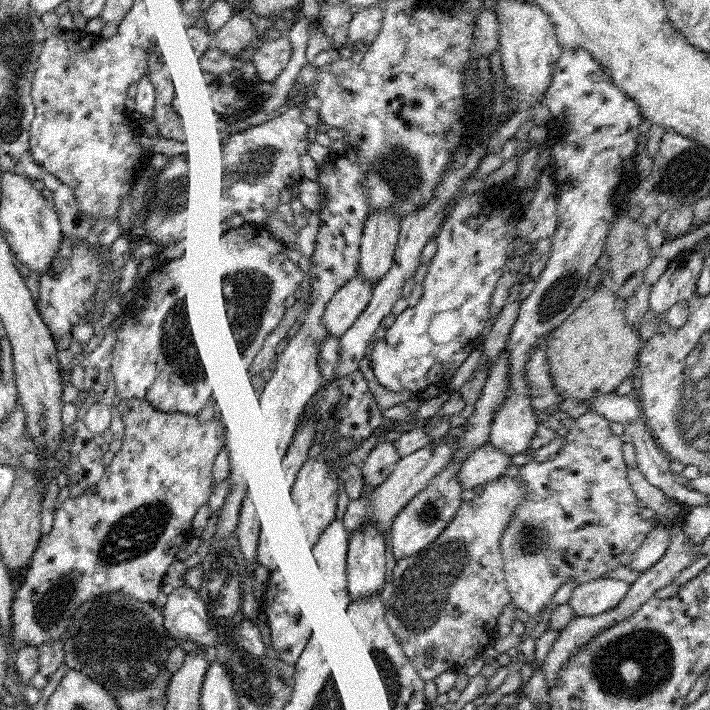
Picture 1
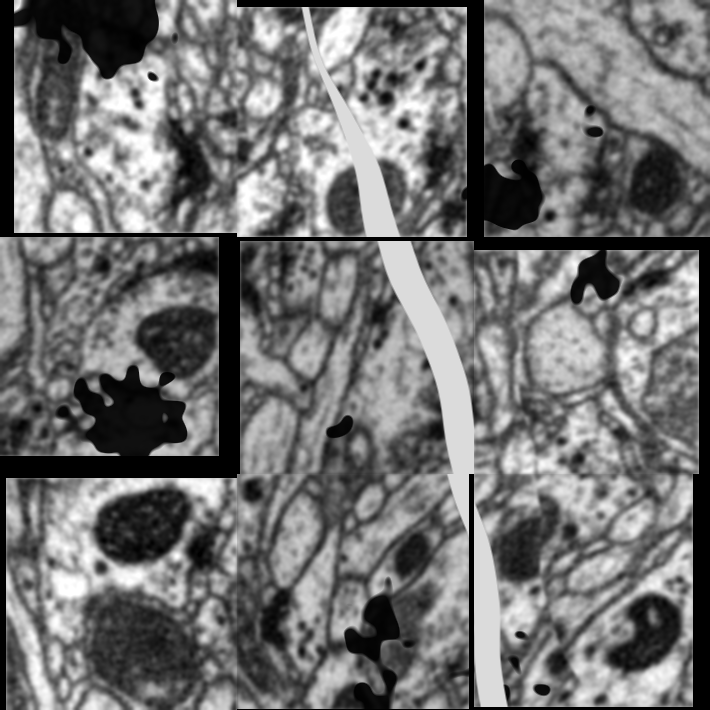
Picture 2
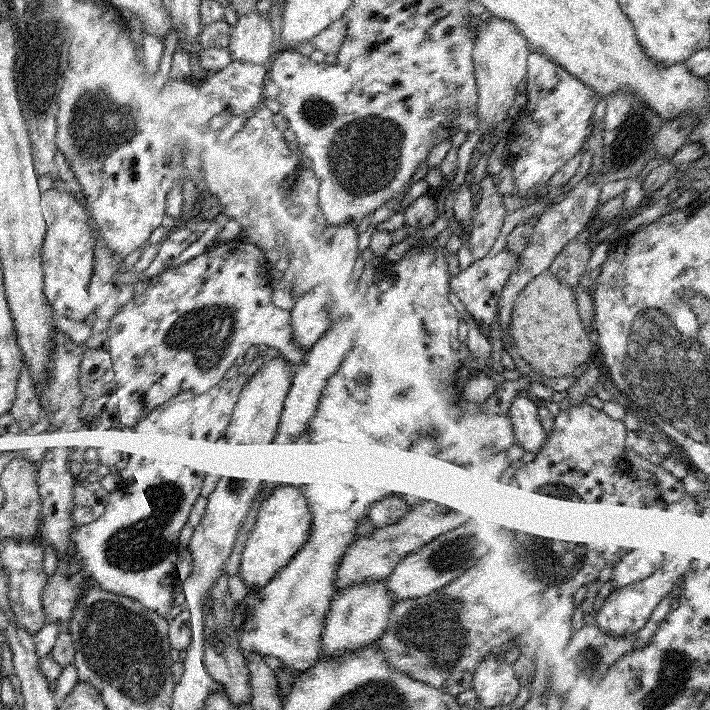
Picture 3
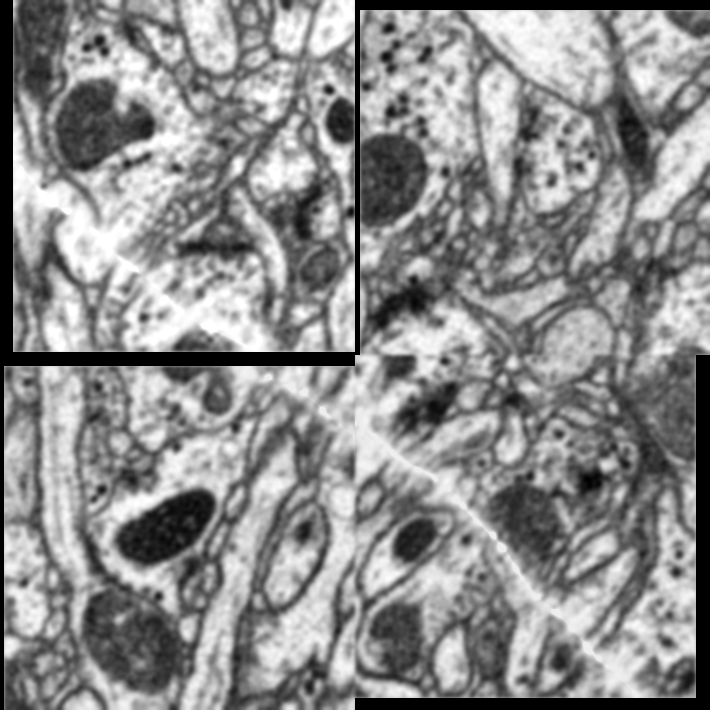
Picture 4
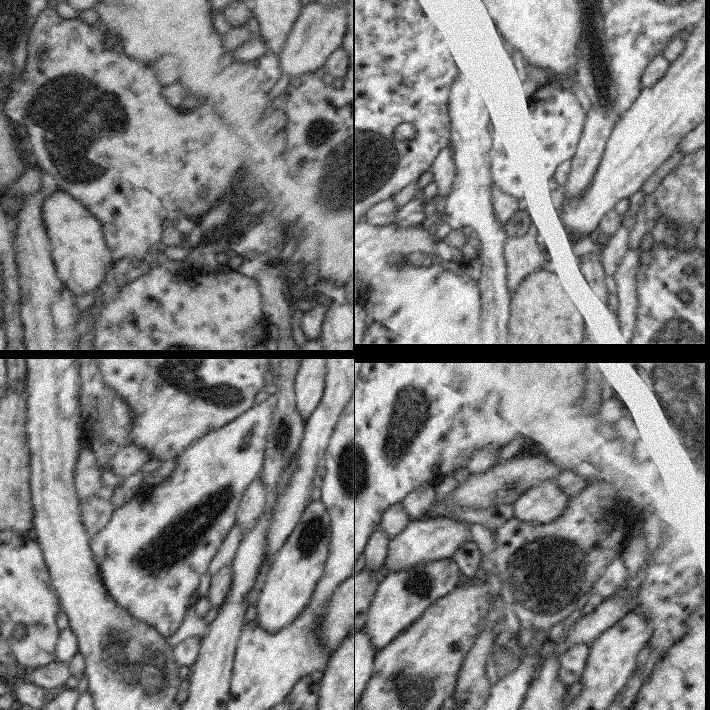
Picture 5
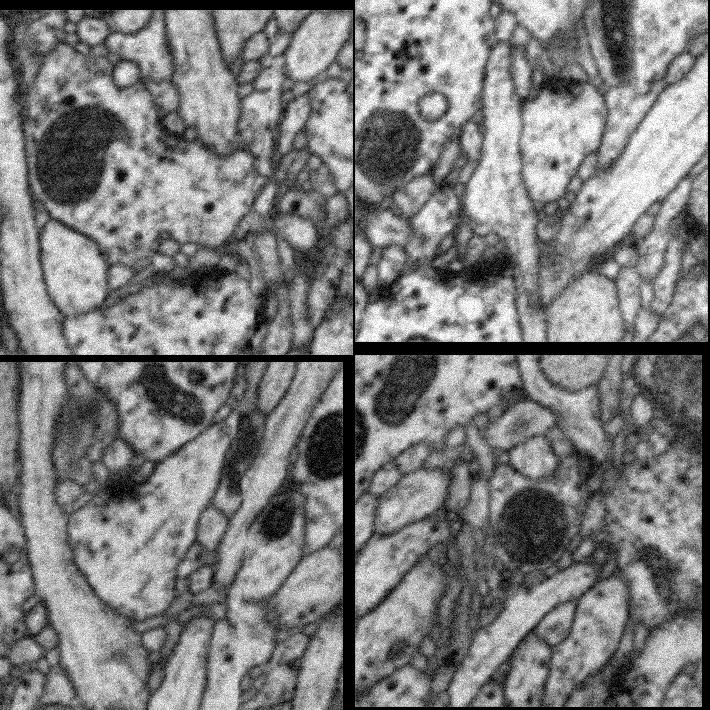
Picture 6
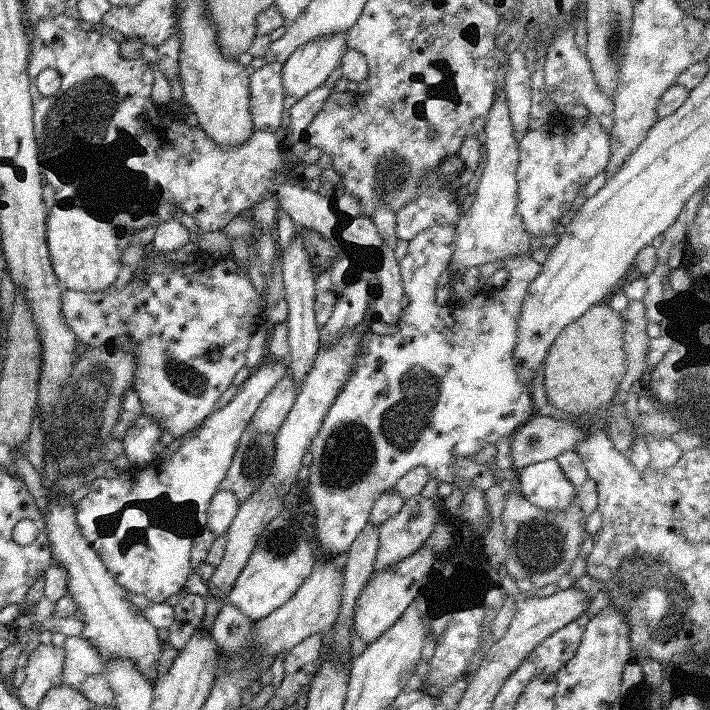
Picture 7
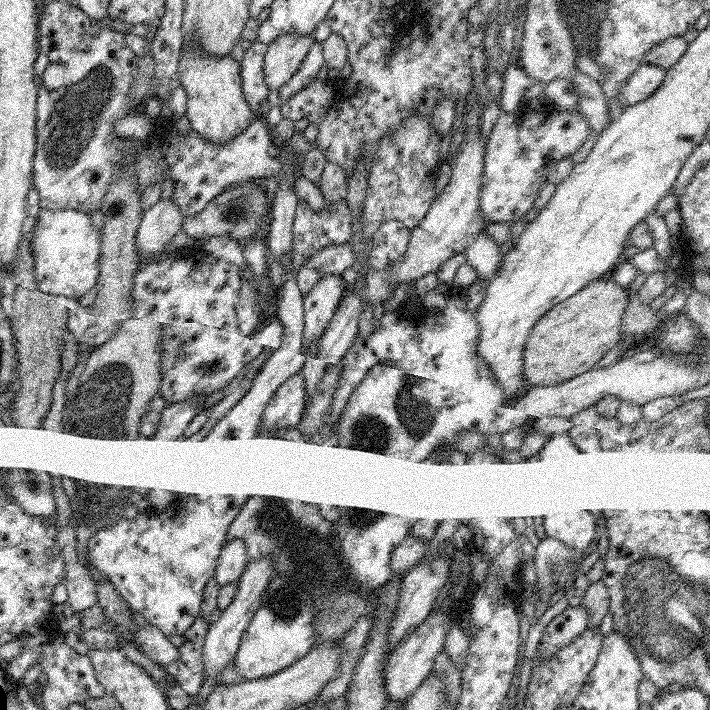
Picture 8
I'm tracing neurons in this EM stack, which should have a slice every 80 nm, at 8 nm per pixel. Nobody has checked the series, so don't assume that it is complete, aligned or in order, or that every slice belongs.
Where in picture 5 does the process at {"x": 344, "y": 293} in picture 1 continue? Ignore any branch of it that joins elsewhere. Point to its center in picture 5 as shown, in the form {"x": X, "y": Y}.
{"x": 308, "y": 391}

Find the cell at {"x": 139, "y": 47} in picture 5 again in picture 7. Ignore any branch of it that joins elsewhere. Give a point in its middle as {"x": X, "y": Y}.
{"x": 154, "y": 22}

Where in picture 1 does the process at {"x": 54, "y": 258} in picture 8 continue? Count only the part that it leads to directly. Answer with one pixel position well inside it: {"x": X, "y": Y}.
{"x": 31, "y": 227}

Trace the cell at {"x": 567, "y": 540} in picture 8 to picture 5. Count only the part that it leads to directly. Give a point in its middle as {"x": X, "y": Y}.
{"x": 541, "y": 505}

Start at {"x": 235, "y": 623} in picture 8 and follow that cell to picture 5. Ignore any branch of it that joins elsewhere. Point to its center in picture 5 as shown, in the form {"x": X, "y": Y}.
{"x": 346, "y": 330}

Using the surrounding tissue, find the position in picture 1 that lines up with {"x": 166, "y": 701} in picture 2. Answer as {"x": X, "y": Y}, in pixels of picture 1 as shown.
{"x": 138, "y": 688}

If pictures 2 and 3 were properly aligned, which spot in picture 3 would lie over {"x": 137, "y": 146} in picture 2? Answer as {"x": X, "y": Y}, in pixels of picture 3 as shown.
{"x": 121, "y": 128}

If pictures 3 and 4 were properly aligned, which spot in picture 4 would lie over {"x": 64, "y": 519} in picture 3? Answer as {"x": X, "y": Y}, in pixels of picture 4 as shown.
{"x": 64, "y": 510}

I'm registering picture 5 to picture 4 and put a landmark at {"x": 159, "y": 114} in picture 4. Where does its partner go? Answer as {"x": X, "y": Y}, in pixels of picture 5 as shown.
{"x": 137, "y": 118}

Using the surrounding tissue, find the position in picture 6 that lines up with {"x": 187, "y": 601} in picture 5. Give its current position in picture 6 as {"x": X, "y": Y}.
{"x": 160, "y": 591}

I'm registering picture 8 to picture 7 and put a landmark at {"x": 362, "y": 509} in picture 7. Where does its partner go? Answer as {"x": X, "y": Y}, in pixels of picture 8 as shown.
{"x": 389, "y": 551}

